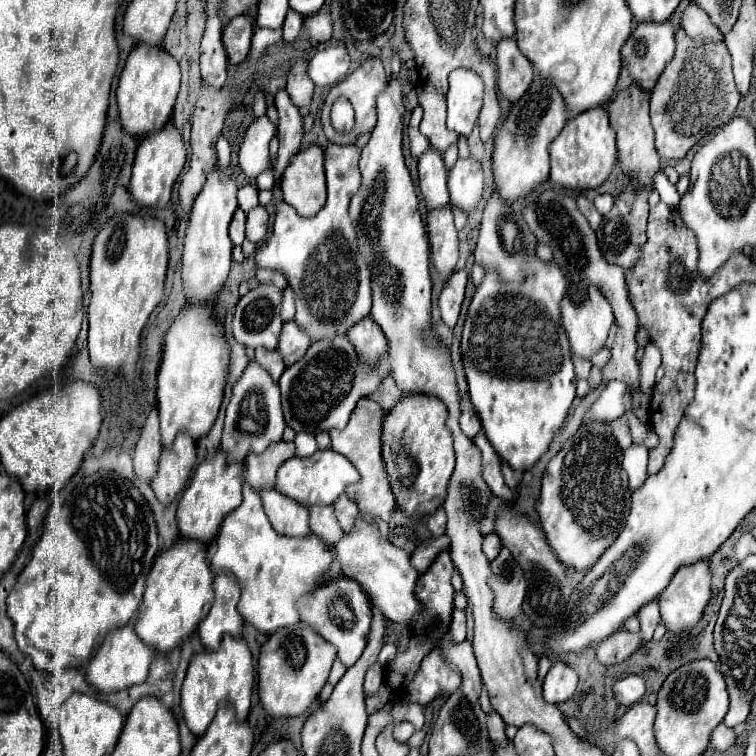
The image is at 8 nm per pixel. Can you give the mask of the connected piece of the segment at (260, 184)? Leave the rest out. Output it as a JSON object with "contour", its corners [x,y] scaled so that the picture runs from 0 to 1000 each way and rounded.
{"contour":[[[357,222],[349,225],[347,230],[341,230],[341,235],[339,235],[339,249],[341,251],[360,251],[362,243],[365,243],[365,238],[362,238],[362,228]]]}

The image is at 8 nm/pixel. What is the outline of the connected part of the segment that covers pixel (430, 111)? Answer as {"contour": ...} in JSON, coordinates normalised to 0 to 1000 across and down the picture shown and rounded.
{"contour":[[[561,114],[553,124],[556,140],[561,146],[556,175],[569,185],[569,193],[579,201],[587,201],[595,190],[606,185],[603,175],[590,169],[590,130],[579,124],[571,114]]]}

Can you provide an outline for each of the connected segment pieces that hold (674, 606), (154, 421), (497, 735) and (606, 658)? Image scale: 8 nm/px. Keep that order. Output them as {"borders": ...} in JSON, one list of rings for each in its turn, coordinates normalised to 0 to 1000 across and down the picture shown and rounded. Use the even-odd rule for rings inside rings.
{"borders":[[[[926,741],[921,746],[913,749],[902,749],[886,767],[886,772],[878,778],[878,783],[870,788],[873,796],[873,812],[876,812],[876,823],[884,828],[886,836],[902,836],[902,833],[913,833],[926,817],[929,810],[939,794],[942,783],[939,783],[939,754],[937,754],[937,743]]],[[[204,537],[193,553],[193,561],[185,571],[185,579],[177,593],[177,624],[183,632],[198,638],[201,627],[206,627],[206,611],[214,595],[212,571],[209,571],[209,540]]],[[[647,942],[644,947],[644,960],[647,966],[647,974],[651,981],[656,984],[669,984],[669,971],[667,971],[667,955],[659,943]]],[[[815,833],[802,847],[791,849],[788,857],[788,873],[799,881],[820,878],[825,876],[849,849],[849,839],[836,839],[831,833]]]]}

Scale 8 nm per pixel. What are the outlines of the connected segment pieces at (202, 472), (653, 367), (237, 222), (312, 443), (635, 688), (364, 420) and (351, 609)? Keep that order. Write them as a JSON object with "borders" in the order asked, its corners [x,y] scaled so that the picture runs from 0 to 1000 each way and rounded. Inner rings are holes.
{"borders":[[[[286,595],[280,603],[272,603],[270,611],[257,622],[233,675],[233,688],[238,696],[238,709],[257,712],[270,720],[286,712],[291,690],[317,669],[320,664],[320,640],[323,640],[323,614],[302,614],[299,598]]],[[[862,452],[852,460],[852,476],[847,481],[847,497],[849,497],[849,516],[860,519],[865,513],[865,495],[873,484],[873,466],[868,463],[868,458],[862,458]]],[[[315,275],[315,278],[310,280],[307,294],[304,294],[304,317],[307,317],[307,323],[312,323],[312,325],[317,325],[317,323],[323,320],[323,294],[325,294],[325,283]]],[[[392,574],[389,587],[392,587],[392,603],[410,603],[418,595],[418,582],[415,577],[407,574]]],[[[828,894],[823,899],[817,899],[812,905],[812,926],[820,931],[820,934],[836,934],[841,929],[849,926],[852,921],[852,897],[849,894]]],[[[481,526],[474,532],[471,542],[466,545],[463,550],[463,558],[455,569],[437,569],[437,579],[439,579],[439,595],[458,603],[468,619],[476,624],[476,638],[463,643],[460,646],[460,659],[466,664],[474,667],[476,677],[489,688],[489,690],[500,690],[500,688],[508,688],[508,690],[516,690],[516,683],[524,672],[524,661],[521,661],[521,653],[519,653],[519,646],[516,646],[516,635],[513,635],[513,627],[511,627],[511,619],[508,619],[508,611],[505,611],[505,585],[503,585],[503,574],[505,574],[505,553],[508,553],[508,542]]],[[[437,765],[429,775],[423,775],[423,780],[415,780],[413,786],[397,791],[397,815],[402,825],[415,831],[447,860],[447,870],[458,884],[463,884],[479,868],[489,836],[492,812],[487,810],[487,788],[471,767]]]]}

